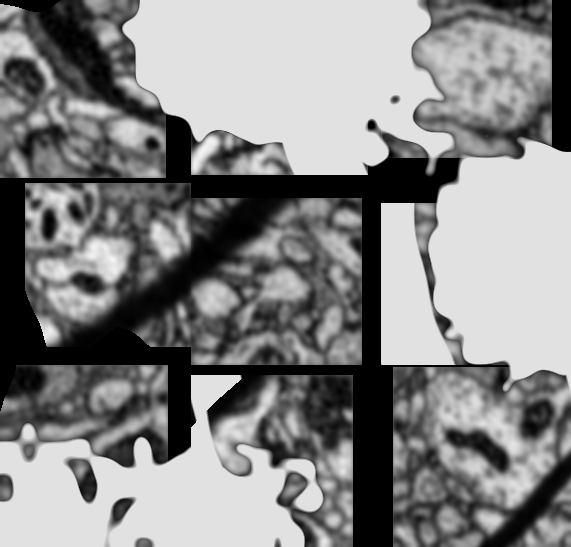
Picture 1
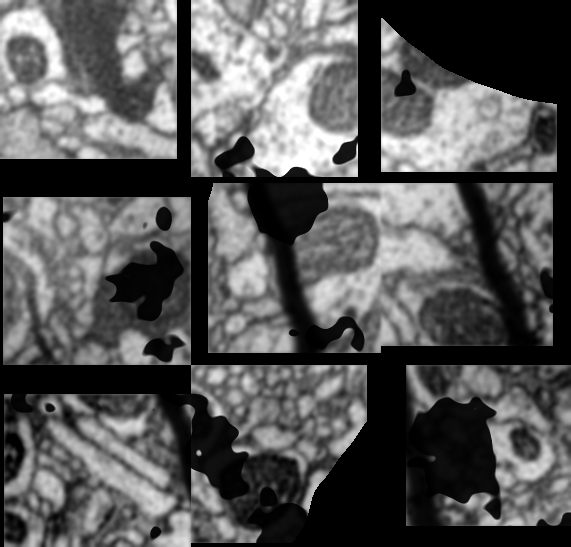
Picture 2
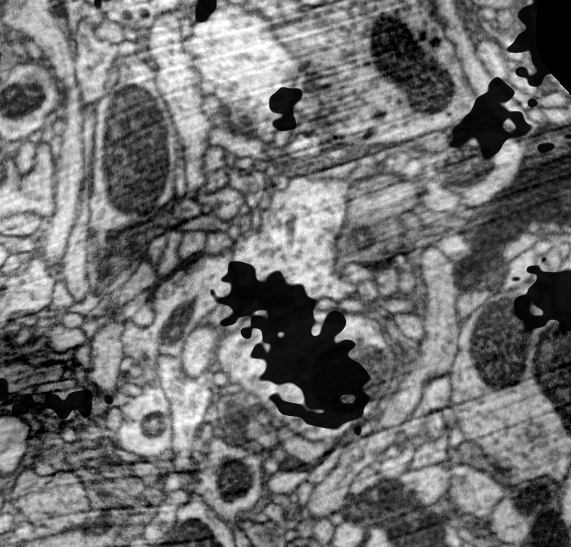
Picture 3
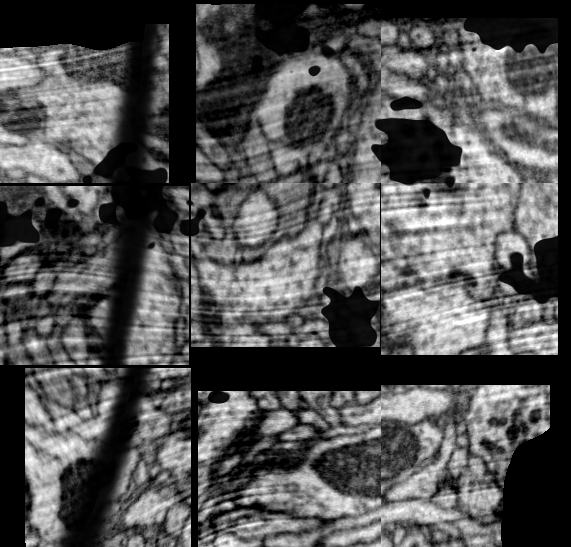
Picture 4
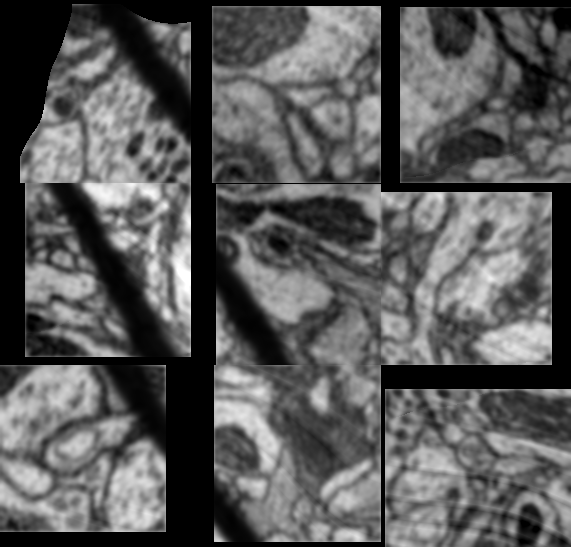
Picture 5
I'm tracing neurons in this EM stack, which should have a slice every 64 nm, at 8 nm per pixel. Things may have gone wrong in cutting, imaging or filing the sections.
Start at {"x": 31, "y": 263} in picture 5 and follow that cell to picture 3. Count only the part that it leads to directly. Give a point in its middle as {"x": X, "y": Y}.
{"x": 176, "y": 80}

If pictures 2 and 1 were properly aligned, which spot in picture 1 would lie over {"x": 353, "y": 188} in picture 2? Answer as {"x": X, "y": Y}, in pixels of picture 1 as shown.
{"x": 133, "y": 415}

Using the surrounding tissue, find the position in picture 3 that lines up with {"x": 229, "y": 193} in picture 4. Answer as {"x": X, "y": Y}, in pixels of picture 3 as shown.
{"x": 391, "y": 254}

